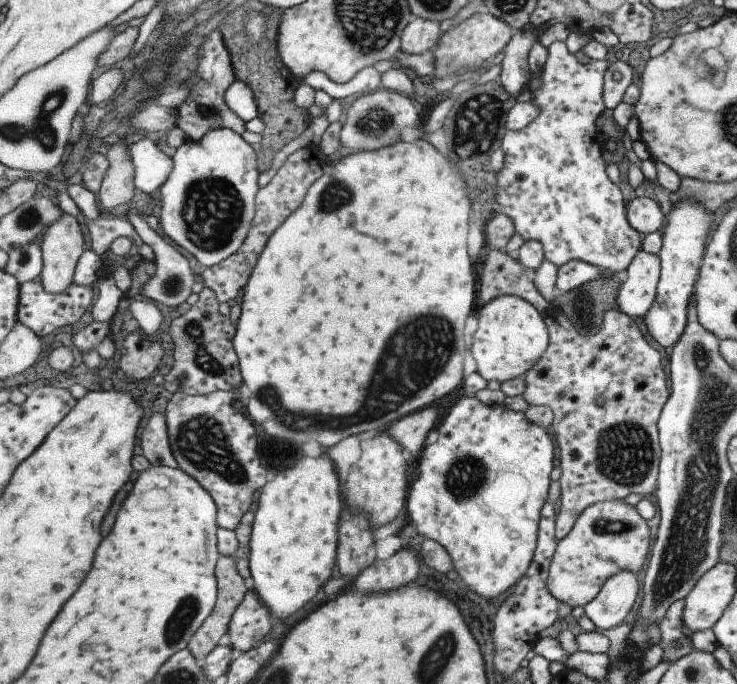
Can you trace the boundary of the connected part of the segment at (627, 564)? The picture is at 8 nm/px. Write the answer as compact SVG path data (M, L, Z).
M624 499L589 506L574 529L558 542L548 578L551 594L573 608L586 607L599 596L611 577L623 571L639 572L645 566L652 551L651 540L651 528L637 506L627 504Z

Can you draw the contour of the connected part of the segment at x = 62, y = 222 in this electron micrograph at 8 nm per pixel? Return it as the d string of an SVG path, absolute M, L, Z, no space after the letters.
M63 213L58 221L51 223L48 228L44 229L44 233L46 235L42 238L41 242L44 258L44 269L41 276L44 282L44 287L53 294L64 293L65 290L70 288L71 283L75 283L74 276L76 266L78 265L82 254L86 252L85 238L83 238L83 232L81 232L81 223L75 215L72 215L71 213Z

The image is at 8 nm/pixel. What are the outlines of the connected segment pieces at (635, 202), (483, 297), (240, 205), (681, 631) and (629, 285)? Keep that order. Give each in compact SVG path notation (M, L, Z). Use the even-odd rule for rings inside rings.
M636 196L628 205L631 226L641 234L651 234L663 228L667 216L663 214L661 206L653 198Z
M493 249L486 256L480 274L479 302L489 304L497 297L517 295L538 307L543 314L555 308L538 289L532 273L519 262L515 254Z
M230 128L210 130L196 141L187 139L172 156L173 170L160 188L162 206L155 213L164 234L207 267L237 254L246 242L261 187L257 156L257 146Z
M685 599L675 602L660 624L662 639L659 645L663 650L661 662L677 662L693 650L691 637L687 626L684 624L685 607Z
M640 250L638 256L629 265L622 279L620 294L618 296L618 306L621 311L633 318L644 318L649 309L654 305L658 297L658 284L662 278L662 258L660 255L651 254Z

